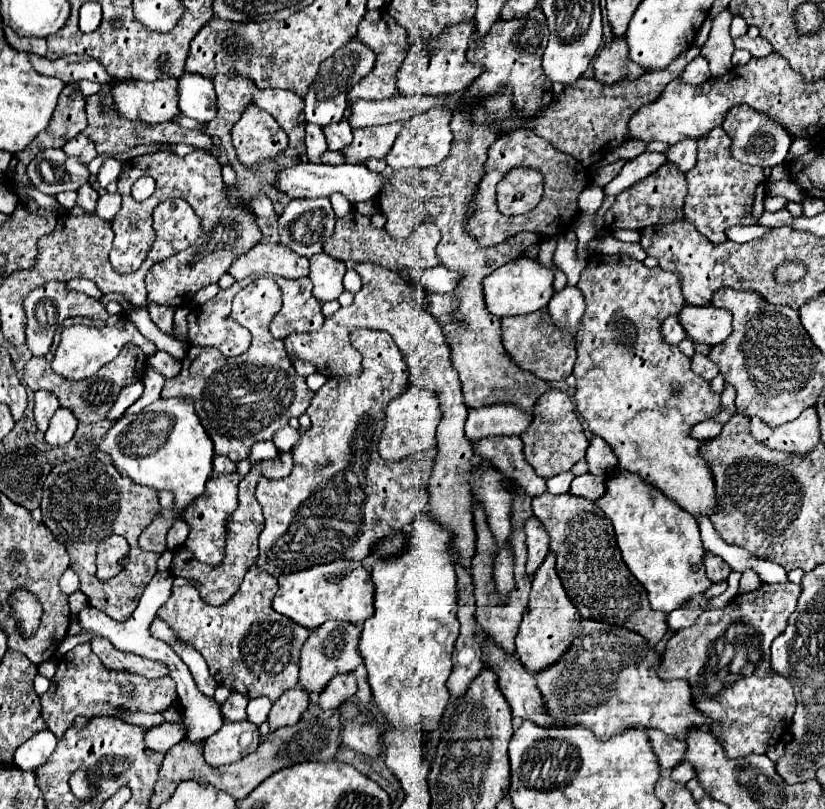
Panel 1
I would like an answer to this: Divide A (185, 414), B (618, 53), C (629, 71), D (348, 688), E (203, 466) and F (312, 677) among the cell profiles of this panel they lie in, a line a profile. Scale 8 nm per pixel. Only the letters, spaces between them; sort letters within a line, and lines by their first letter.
A E
B C
D
F

